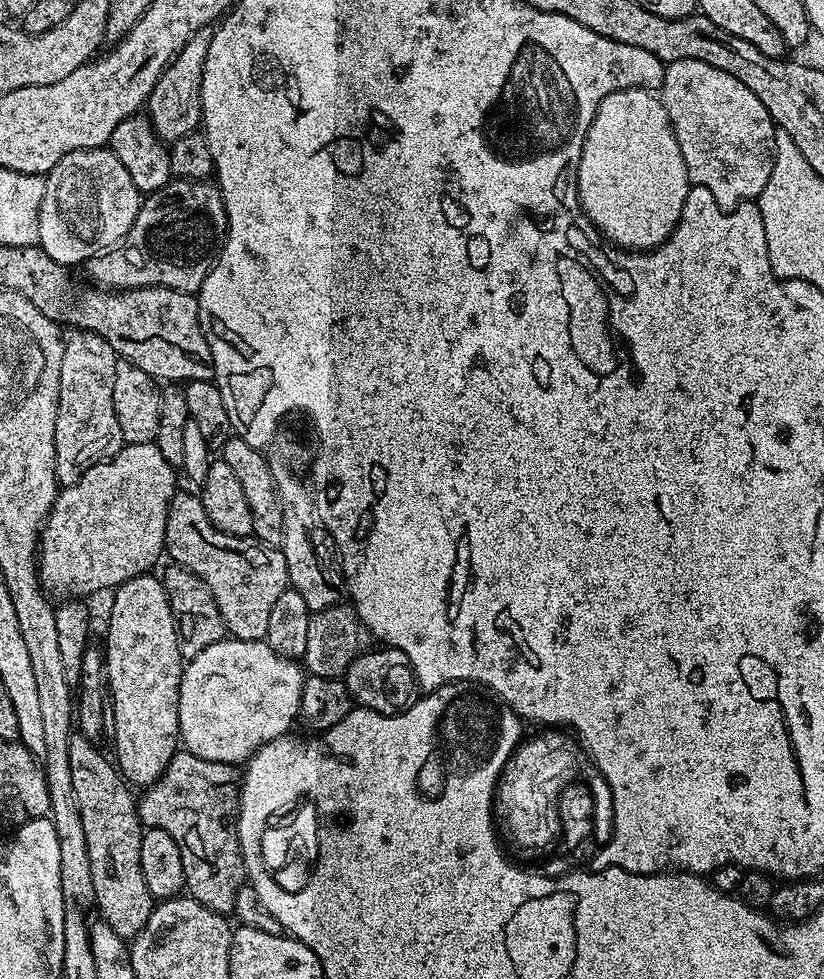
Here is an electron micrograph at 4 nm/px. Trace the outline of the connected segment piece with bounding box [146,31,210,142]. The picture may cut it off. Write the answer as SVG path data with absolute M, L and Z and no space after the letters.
M207 31L196 33L190 42L169 62L166 70L158 78L154 90L148 96L146 115L152 121L160 139L171 142L186 134L197 131L202 124L202 70L206 62L206 50L210 39Z

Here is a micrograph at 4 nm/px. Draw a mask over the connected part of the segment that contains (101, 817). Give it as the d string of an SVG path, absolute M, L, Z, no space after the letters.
M73 734L68 737L68 757L70 758L70 770L72 771L72 782L74 784L74 798L78 802L78 814L82 818L82 830L86 830L86 850L90 854L90 874L94 877L96 908L98 912L104 915L101 916L103 923L109 924L114 930L114 934L125 938L134 938L140 933L142 926L146 926L154 907L154 898L150 894L150 890L146 890L146 878L142 878L142 834L144 833L144 828L140 823L137 797L135 795L132 797L133 789L129 787L124 777L120 775L115 763L109 757L107 760L96 747L97 745L93 741L87 740L82 735Z

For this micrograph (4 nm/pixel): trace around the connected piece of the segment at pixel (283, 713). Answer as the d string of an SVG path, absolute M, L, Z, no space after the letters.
M225 638L214 642L214 646L206 646L202 654L198 654L193 660L187 661L184 666L184 673L180 679L180 697L178 698L178 722L180 723L180 738L183 747L190 754L194 754L203 760L210 762L222 762L233 766L247 761L248 757L254 755L262 746L266 746L271 740L276 740L280 736L287 736L293 731L292 723L297 723L300 715L300 703L302 702L302 686L306 679L306 672L295 660L287 660L284 656L279 656L274 650L270 650L267 639L263 640L237 640L235 638Z

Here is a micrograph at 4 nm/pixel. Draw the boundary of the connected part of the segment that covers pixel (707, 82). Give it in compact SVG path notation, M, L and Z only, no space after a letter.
M679 60L665 67L664 83L659 89L658 95L664 102L664 109L669 120L672 121L672 129L678 138L678 146L682 150L682 158L686 162L686 170L691 183L697 188L710 190L710 194L714 194L714 198L720 203L720 207L725 210L731 210L760 197L766 182L770 182L770 170L774 166L777 125L773 124L772 116L766 110L766 106L762 106L762 102L758 102L758 94L754 94L754 90L750 90L750 86L738 82L738 78L734 78L734 74L726 74L726 70L718 70L718 66L710 66L706 62L698 62L697 60Z

